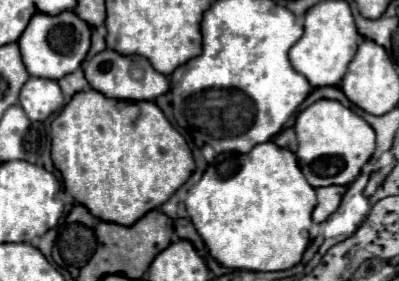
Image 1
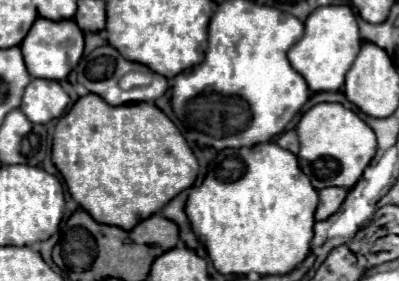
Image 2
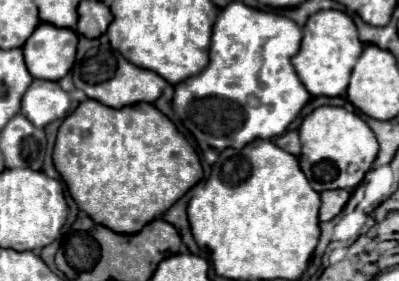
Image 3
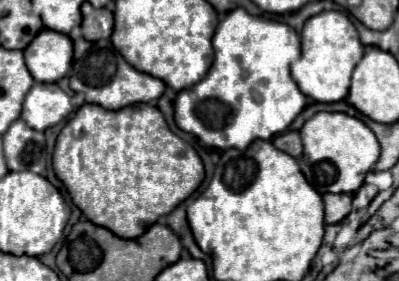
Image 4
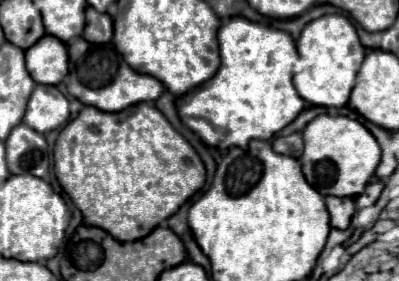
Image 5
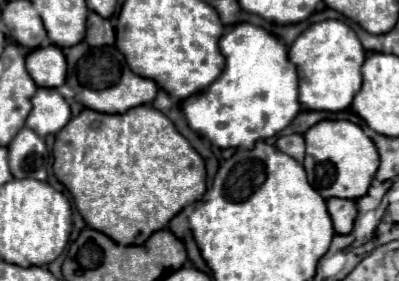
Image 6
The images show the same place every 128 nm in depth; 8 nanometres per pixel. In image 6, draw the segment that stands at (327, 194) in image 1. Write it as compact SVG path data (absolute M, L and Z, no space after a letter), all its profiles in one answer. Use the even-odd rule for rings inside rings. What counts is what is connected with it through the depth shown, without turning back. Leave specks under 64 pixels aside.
M332 198L332 200L326 200L326 206L328 206L328 214L330 214L332 222L334 222L336 234L348 234L352 230L354 218L358 214L356 202L354 200Z

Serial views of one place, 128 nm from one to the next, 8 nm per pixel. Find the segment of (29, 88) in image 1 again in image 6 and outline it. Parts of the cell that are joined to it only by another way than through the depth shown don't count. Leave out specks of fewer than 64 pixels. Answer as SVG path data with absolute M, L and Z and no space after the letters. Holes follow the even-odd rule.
M38 88L32 98L32 110L26 118L26 126L38 136L56 134L70 120L68 102L54 88Z

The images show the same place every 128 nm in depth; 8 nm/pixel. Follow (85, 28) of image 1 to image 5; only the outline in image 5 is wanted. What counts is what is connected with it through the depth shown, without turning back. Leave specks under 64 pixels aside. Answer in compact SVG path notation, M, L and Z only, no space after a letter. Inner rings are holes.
M44 36L26 50L26 68L38 84L60 84L68 74L68 50L56 36Z

